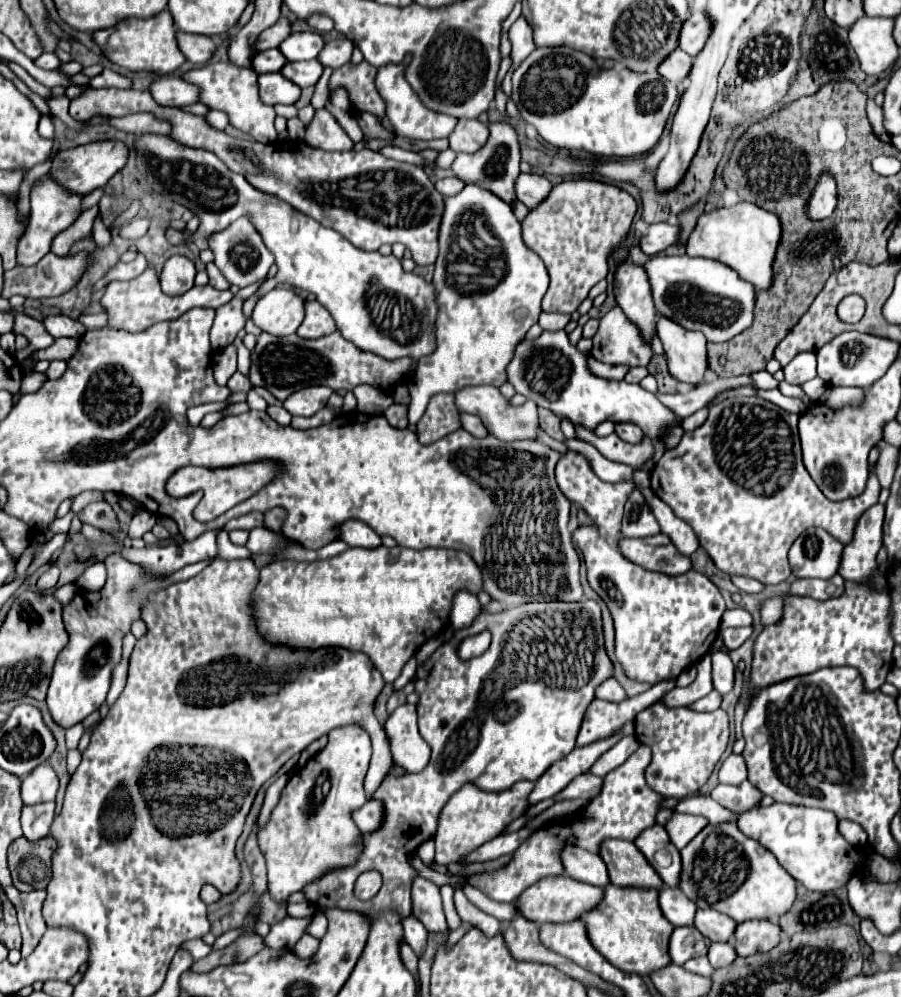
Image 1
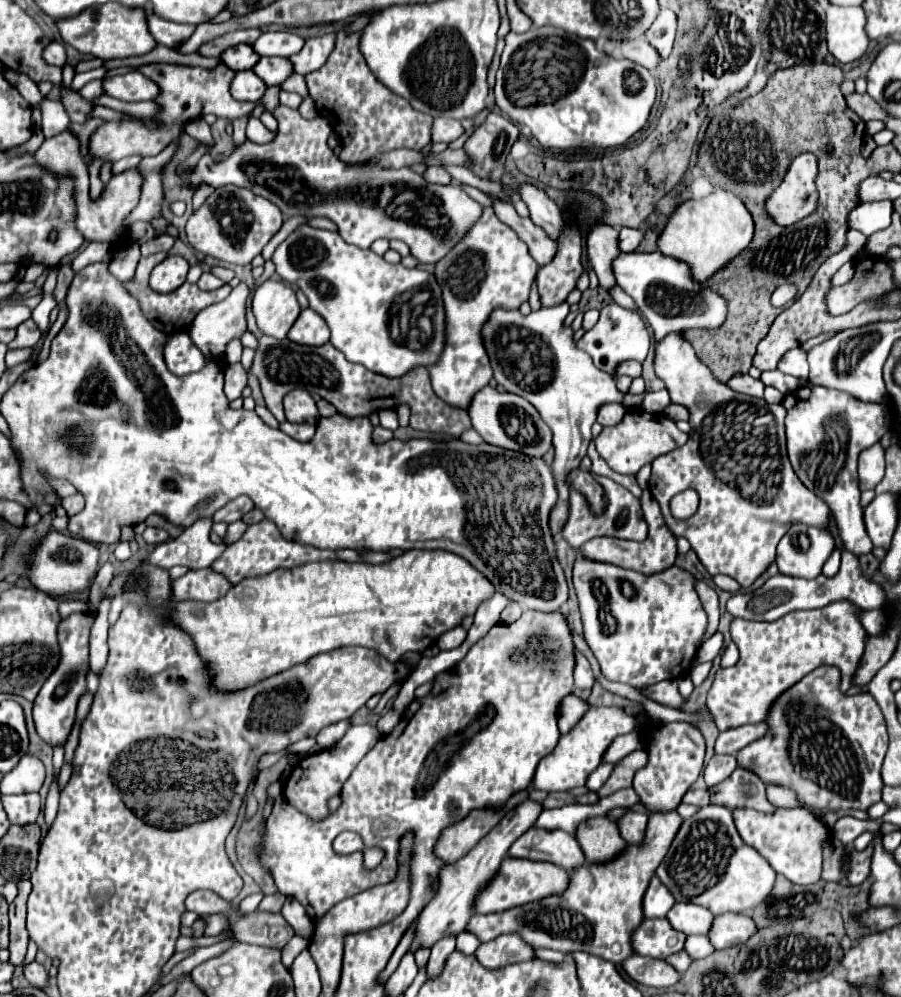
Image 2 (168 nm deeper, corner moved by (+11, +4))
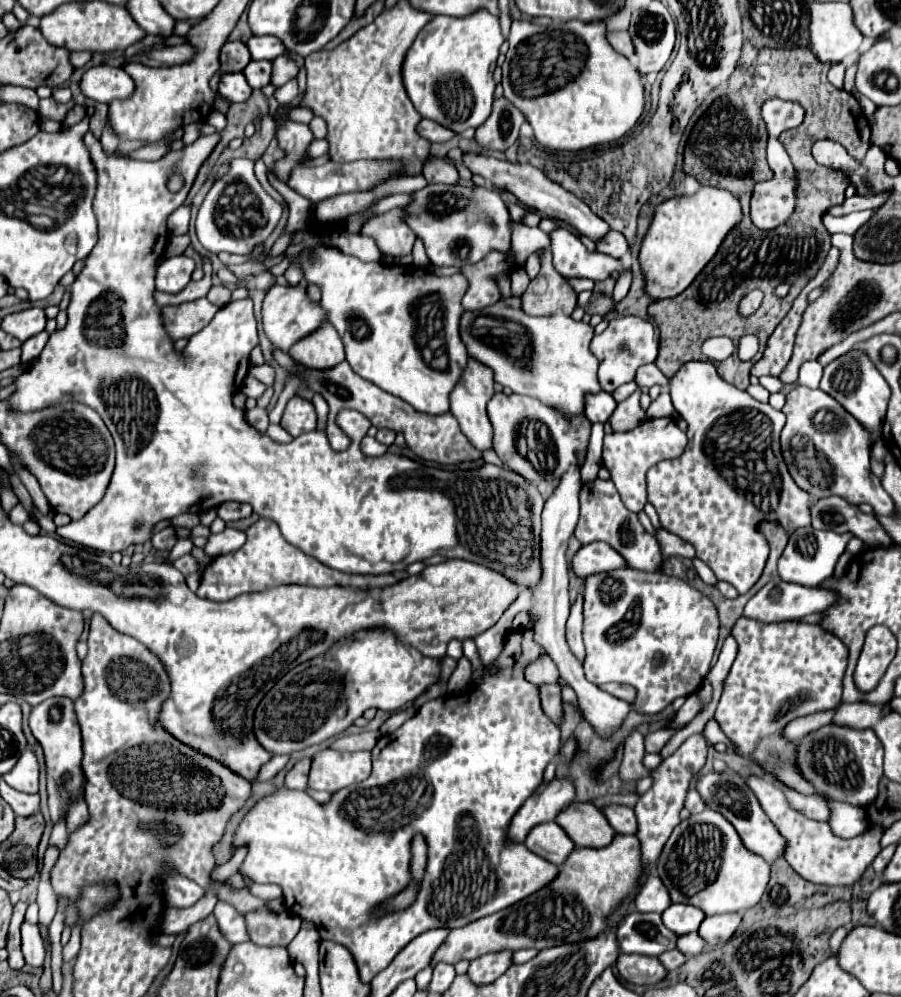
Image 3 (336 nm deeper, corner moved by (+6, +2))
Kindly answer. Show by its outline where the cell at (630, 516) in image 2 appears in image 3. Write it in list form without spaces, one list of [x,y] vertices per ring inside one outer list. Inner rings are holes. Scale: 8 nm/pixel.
[[[593,479],[581,489],[581,517],[575,527],[575,537],[587,545],[593,541],[605,541],[613,549],[617,549],[629,567],[639,569],[639,571],[657,571],[661,565],[661,551],[651,533],[643,529],[643,525],[637,519],[637,513],[629,511],[623,503],[621,497],[617,495],[617,489],[613,487],[611,479]]]

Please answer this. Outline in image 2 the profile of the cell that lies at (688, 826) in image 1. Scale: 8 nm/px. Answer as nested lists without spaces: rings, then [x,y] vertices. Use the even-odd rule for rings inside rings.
[[[676,811],[652,815],[642,845],[626,845],[624,853],[606,863],[578,865],[570,873],[568,889],[560,895],[544,897],[500,913],[472,915],[466,931],[474,933],[480,943],[492,941],[504,933],[518,933],[532,947],[548,947],[562,953],[586,951],[620,965],[632,955],[632,949],[628,949],[628,929],[632,929],[632,925],[640,925],[640,917],[644,917],[640,913],[644,889],[664,859],[680,823],[682,817]]]

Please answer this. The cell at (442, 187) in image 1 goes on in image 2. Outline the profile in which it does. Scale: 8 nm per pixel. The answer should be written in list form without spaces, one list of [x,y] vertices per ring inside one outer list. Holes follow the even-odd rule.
[[[428,167],[424,171],[424,179],[432,181],[432,183],[440,183],[440,185],[448,185],[452,181],[452,175],[444,169],[444,167]]]

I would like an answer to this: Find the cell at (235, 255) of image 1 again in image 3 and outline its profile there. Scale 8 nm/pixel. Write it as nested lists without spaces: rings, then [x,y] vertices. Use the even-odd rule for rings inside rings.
[[[233,159],[231,171],[215,181],[211,191],[207,193],[195,221],[195,231],[199,237],[199,243],[211,251],[211,253],[237,253],[237,255],[249,255],[257,245],[261,245],[277,227],[283,207],[273,201],[261,183],[257,181],[253,167],[253,159]]]

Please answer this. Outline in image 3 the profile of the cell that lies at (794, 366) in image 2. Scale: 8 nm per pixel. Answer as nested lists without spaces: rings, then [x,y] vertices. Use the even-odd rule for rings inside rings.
[[[817,361],[803,363],[799,367],[799,379],[797,379],[797,383],[799,385],[805,385],[809,389],[817,389],[819,387],[819,381],[821,381],[821,373],[823,373],[823,367]]]

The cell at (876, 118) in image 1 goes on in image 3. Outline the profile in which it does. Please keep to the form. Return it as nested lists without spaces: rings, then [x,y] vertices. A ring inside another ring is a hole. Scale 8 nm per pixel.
[[[833,65],[831,67],[831,71],[829,71],[829,81],[837,87],[837,89],[841,89],[843,87],[843,79],[845,79],[845,65]]]

